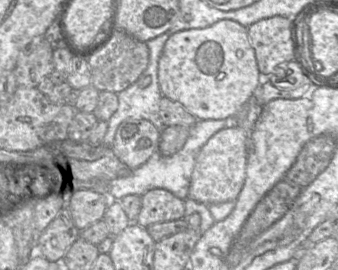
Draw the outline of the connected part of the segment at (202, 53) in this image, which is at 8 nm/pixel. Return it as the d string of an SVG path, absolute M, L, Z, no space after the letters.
M222 19L206 28L174 33L159 59L158 82L162 96L179 102L198 120L234 118L260 83L248 29L234 20Z

